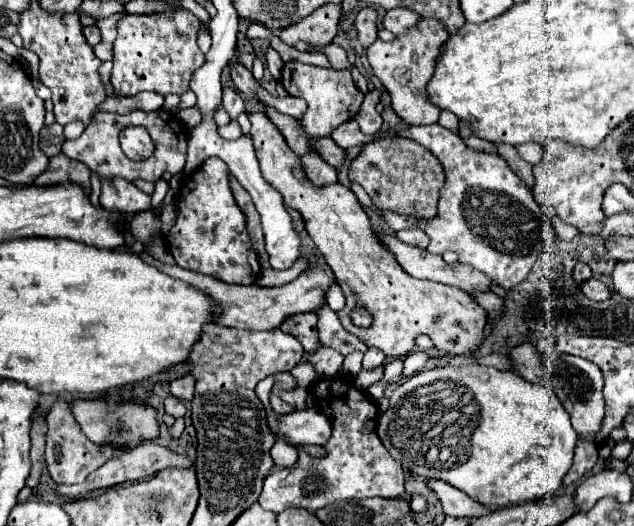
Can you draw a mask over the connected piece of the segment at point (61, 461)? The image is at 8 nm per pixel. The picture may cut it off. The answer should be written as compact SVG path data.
M58 397L46 417L48 423L48 431L46 431L46 467L50 477L54 479L54 483L62 483L62 485L72 485L72 483L84 483L86 477L98 469L102 463L106 463L108 459L114 457L116 447L114 445L96 445L92 443L80 429L78 421L74 421L72 415L72 405L68 399Z

